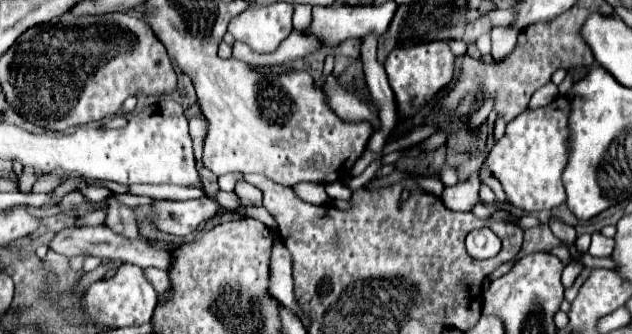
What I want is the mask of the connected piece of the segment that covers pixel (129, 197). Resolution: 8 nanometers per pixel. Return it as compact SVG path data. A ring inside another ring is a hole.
M131 193L113 194L113 196L118 202L129 207L134 207L138 205L151 205L153 201L152 198L149 198L147 196L139 196Z

